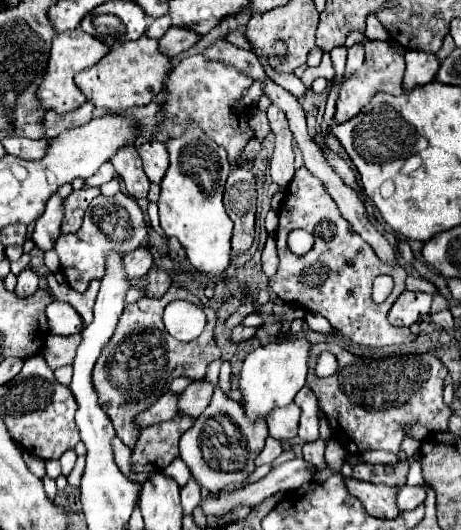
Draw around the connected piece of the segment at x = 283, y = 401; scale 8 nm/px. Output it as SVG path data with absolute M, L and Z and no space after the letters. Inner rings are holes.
M292 339L262 345L244 359L238 389L242 393L242 409L246 417L250 417L250 421L266 419L272 409L286 407L294 401L294 395L304 387L306 381L308 349L310 343L306 339Z

